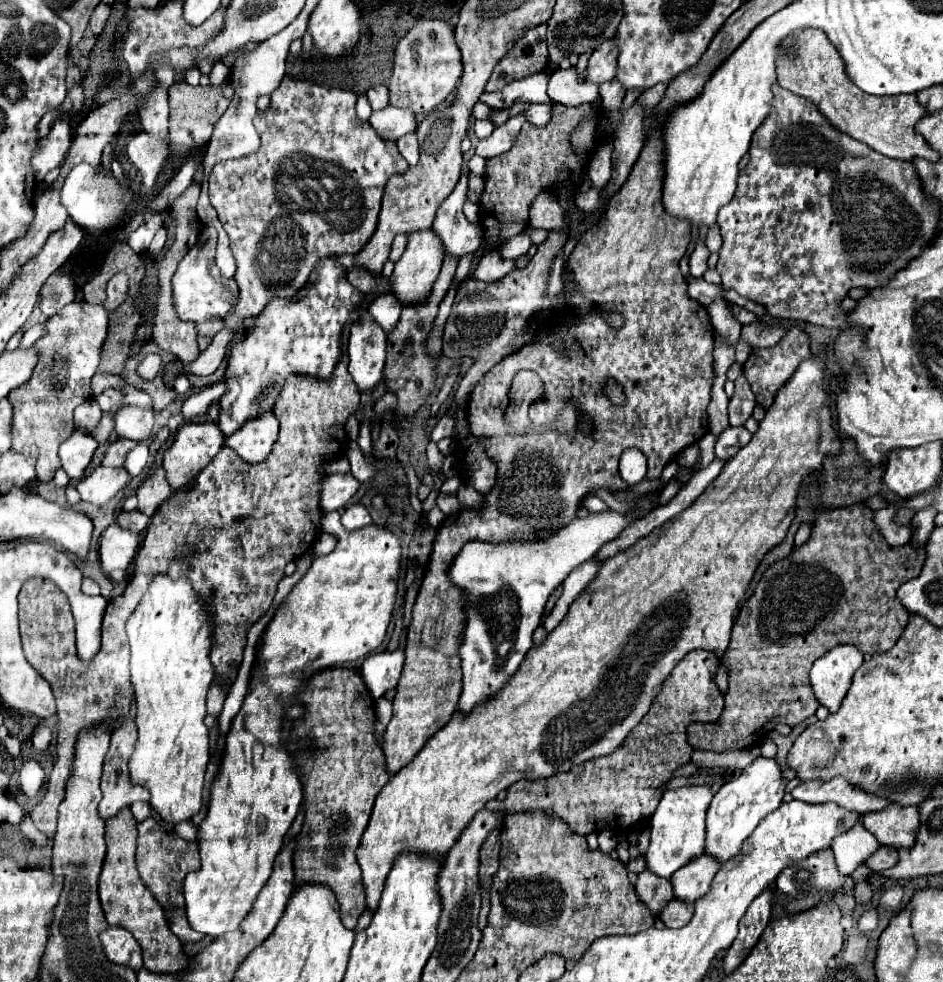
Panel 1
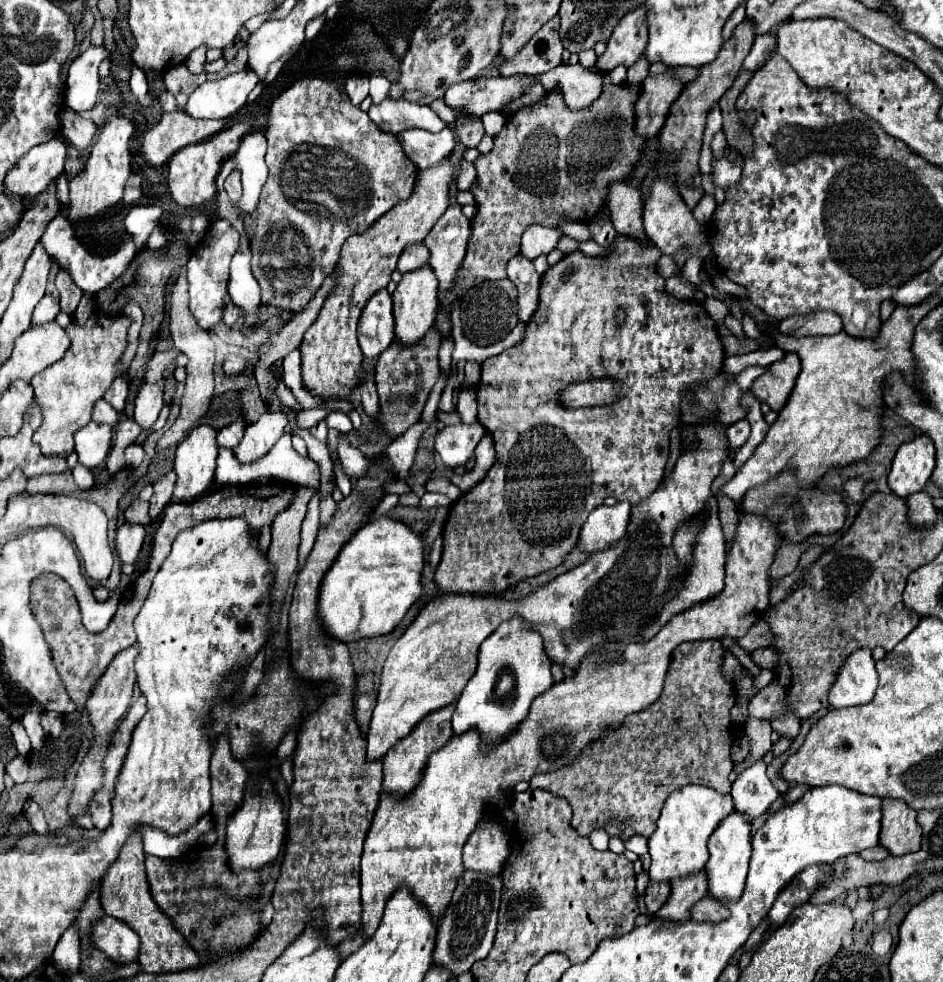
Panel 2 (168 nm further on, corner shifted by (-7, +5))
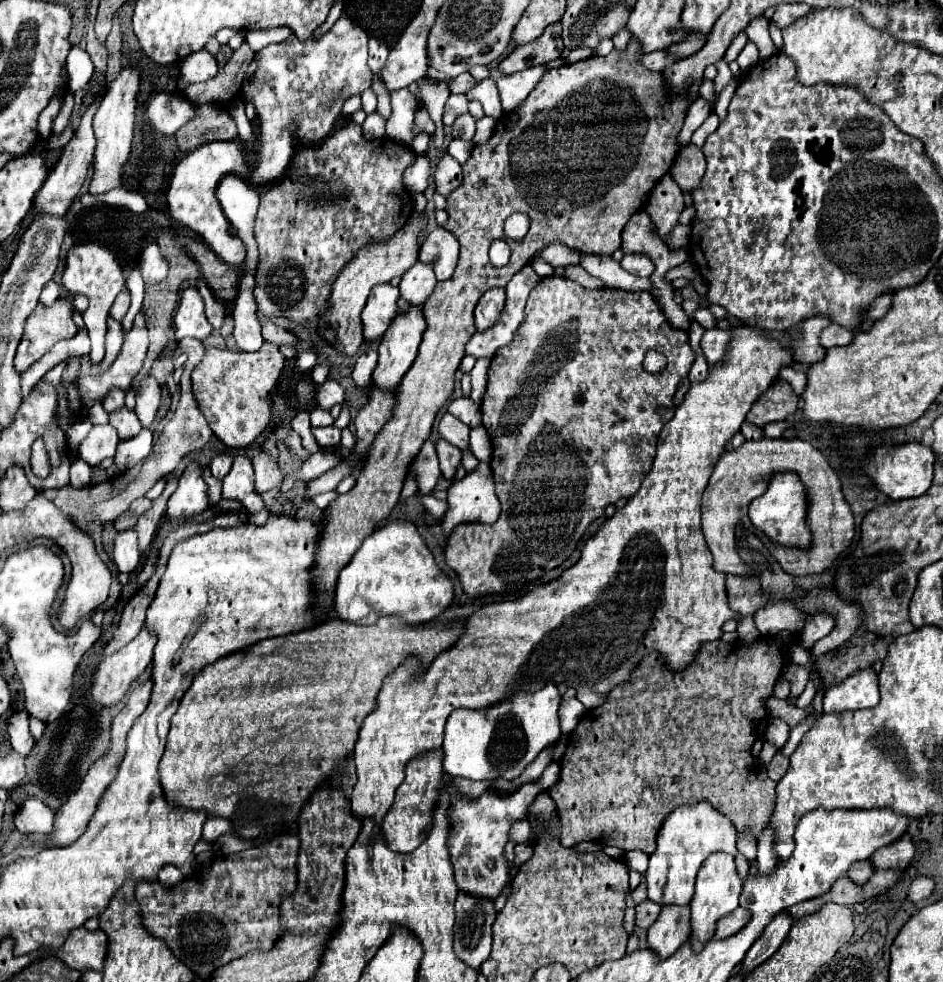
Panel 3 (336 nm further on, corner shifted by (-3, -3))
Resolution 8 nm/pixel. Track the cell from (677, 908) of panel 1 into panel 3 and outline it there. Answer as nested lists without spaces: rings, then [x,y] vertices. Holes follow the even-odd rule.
[[[737,907],[733,913],[721,917],[715,923],[715,931],[713,931],[713,939],[725,939],[735,935],[741,927],[745,927],[745,923],[749,921],[749,911],[745,911],[743,907]]]

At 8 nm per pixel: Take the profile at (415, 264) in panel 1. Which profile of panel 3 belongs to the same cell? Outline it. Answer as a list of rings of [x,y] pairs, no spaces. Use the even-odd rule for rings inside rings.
[[[409,305],[409,309],[399,311],[397,317],[391,321],[389,329],[385,331],[381,343],[379,343],[379,363],[377,369],[373,371],[373,383],[381,389],[395,389],[399,385],[399,381],[403,379],[403,375],[407,373],[407,369],[413,365],[415,357],[417,357],[417,349],[421,343],[421,337],[425,333],[425,315],[423,315],[423,307],[421,305]]]

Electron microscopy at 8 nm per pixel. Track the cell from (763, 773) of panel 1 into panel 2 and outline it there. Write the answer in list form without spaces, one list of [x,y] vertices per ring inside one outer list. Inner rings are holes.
[[[733,811],[711,835],[709,839],[709,861],[705,865],[709,895],[717,899],[719,903],[733,903],[741,899],[745,889],[745,877],[747,877],[747,865],[751,857],[751,841],[749,841],[751,825],[743,819],[741,813]]]

